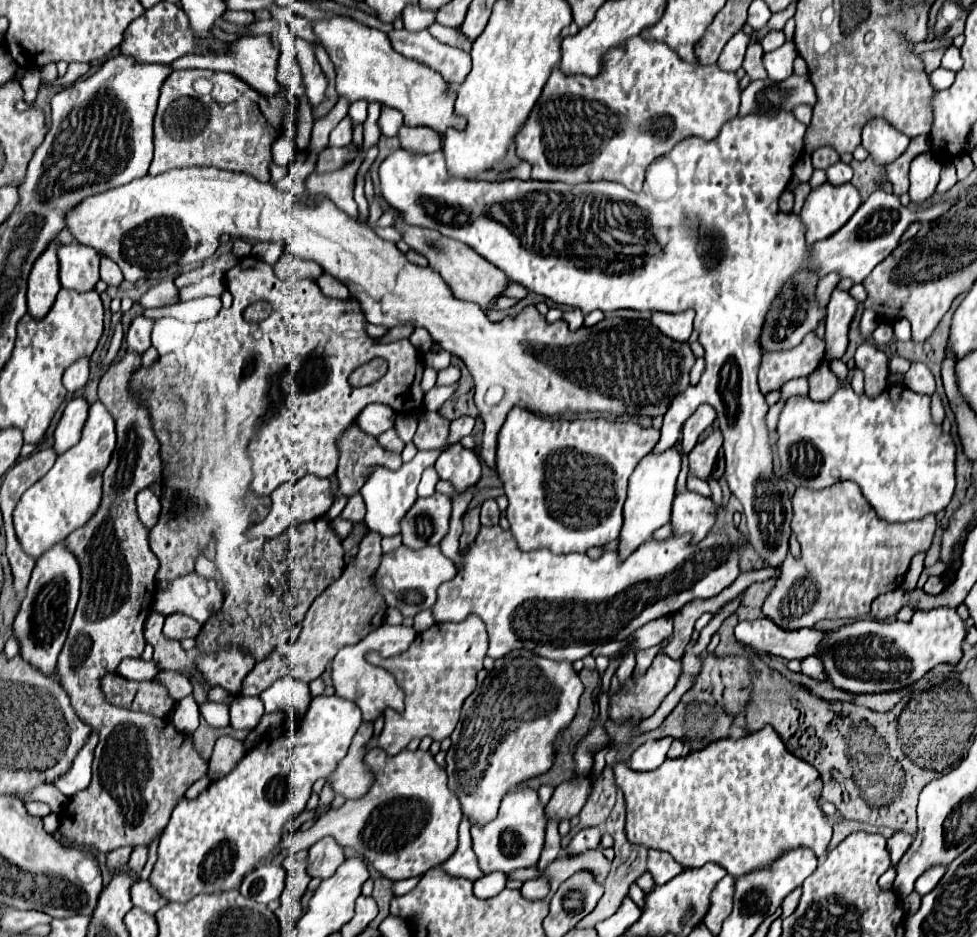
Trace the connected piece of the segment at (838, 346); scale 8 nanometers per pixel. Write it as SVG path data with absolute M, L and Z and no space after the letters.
M835 289L831 301L827 305L827 329L825 329L825 355L827 357L843 357L847 349L847 331L849 323L855 315L857 301L847 293Z

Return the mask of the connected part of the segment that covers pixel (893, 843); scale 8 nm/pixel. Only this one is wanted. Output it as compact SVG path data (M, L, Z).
M895 831L893 837L887 839L887 849L889 849L889 853L891 853L893 865L895 865L895 863L901 859L901 855L907 851L907 847L911 845L911 841L913 841L913 837L911 837L909 833L905 833L905 831Z

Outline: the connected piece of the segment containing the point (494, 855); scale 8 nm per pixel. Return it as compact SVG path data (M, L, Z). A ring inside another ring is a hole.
M531 789L507 793L501 801L499 815L483 827L473 825L471 837L473 837L473 851L477 855L483 873L493 873L493 871L509 873L513 869L535 865L539 861L545 839L545 817L537 793Z

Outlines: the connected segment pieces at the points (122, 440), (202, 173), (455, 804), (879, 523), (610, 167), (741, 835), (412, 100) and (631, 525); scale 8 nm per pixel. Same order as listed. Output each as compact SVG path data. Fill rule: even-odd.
M123 357L117 365L111 365L109 371L99 381L99 401L113 415L117 425L117 447L113 451L111 463L103 473L103 499L95 517L81 529L73 531L69 539L65 539L65 547L77 557L81 567L81 597L79 605L65 641L65 647L59 655L57 663L57 679L65 693L71 699L73 709L81 717L85 725L91 727L99 735L99 743L95 747L93 759L93 779L87 789L75 793L67 807L63 809L63 817L59 821L59 833L75 847L97 849L101 853L113 851L117 847L149 847L155 837L169 823L169 815L173 811L173 803L177 803L179 795L201 777L207 777L209 763L195 755L193 741L189 735L181 735L171 721L157 719L149 713L129 711L115 705L109 705L99 691L99 681L105 673L115 673L121 659L127 657L139 658L145 648L143 625L149 615L151 599L155 593L155 573L153 571L153 555L149 555L149 529L141 525L135 513L135 495L149 487L155 479L161 479L161 457L159 457L159 441L153 435L149 413L139 407L129 397L129 377L141 365L141 357Z
M187 167L171 169L155 177L145 175L141 179L133 179L123 187L115 187L85 199L73 211L69 211L67 227L73 229L73 235L79 243L107 253L121 267L125 279L131 283L135 283L137 279L163 279L177 273L185 265L209 259L217 251L219 237L223 233L267 243L283 241L285 251L299 259L313 259L323 267L325 273L339 279L349 289L349 295L361 303L361 309L369 323L383 325L387 329L397 325L425 327L431 333L433 341L465 361L469 373L475 377L475 405L481 419L485 421L481 459L489 467L495 467L497 431L511 407L519 405L541 415L597 411L611 415L627 413L657 417L667 411L669 403L681 391L685 391L685 387L689 387L689 371L695 363L695 355L689 343L669 339L647 319L629 321L623 317L605 317L593 327L579 327L577 331L571 331L563 319L549 323L535 305L527 305L519 315L505 317L503 321L493 323L487 319L485 311L477 303L457 299L449 291L441 275L437 275L437 271L433 271L431 267L409 263L407 257L395 247L395 243L381 239L373 231L369 221L361 223L355 217L349 217L329 197L321 197L319 201L305 205L299 197L281 191L273 181L259 183L245 173L221 171L215 167ZM493 385L503 389L503 397L495 405L489 405L485 401L485 395Z
M375 747L375 749L367 751L365 765L373 773L375 781L361 799L347 799L341 807L331 809L323 817L319 817L311 829L295 831L293 835L287 835L281 843L281 847L277 851L273 851L273 855L277 855L283 847L287 847L291 853L309 849L321 837L331 835L333 839L337 839L339 845L355 849L357 855L367 859L383 877L387 877L391 881L401 881L401 879L409 879L415 875L423 875L431 867L435 867L441 861L445 861L447 857L451 857L451 853L457 847L457 827L463 819L463 813L461 813L459 799L447 787L447 773L441 765L435 763L433 753L421 751L421 749L417 749L417 751L403 749L401 753L391 757L381 747Z
M839 481L813 491L797 487L793 503L793 535L801 543L801 557L787 557L777 585L763 603L763 615L779 627L813 627L819 619L863 617L871 601L903 583L911 557L927 551L935 533L935 515L917 521L887 523L879 519L855 481Z
M629 39L625 47L609 51L605 71L597 77L565 75L557 67L529 115L529 123L517 135L517 155L531 163L531 179L583 183L585 179L609 179L625 183L631 191L639 191L645 179L645 169L655 157L671 151L675 143L689 135L713 139L721 125L733 119L739 111L739 79L735 73L721 71L716 64L689 65L663 43Z
M765 725L761 731L737 741L719 739L685 757L667 757L661 767L651 771L633 771L625 763L615 763L613 771L617 785L625 791L627 839L637 845L669 851L683 867L701 867L715 861L737 879L773 865L781 855L793 849L811 849L817 857L827 855L833 823L819 807L823 789L821 775L811 763L795 757L773 727Z
M343 15L309 23L335 65L335 87L339 97L345 97L349 103L365 99L369 103L377 101L381 105L395 107L405 115L407 125L427 125L441 135L445 133L445 129L461 127L461 123L465 123L463 119L457 119L457 115L453 115L455 89L449 97L443 77L423 63L397 53L387 33Z
M675 447L667 449L661 455L647 455L639 461L633 475L629 477L629 491L627 501L623 507L623 529L619 535L619 557L626 559L641 543L653 537L653 531L669 523L671 517L671 503L675 497L675 481L681 471L681 455Z

